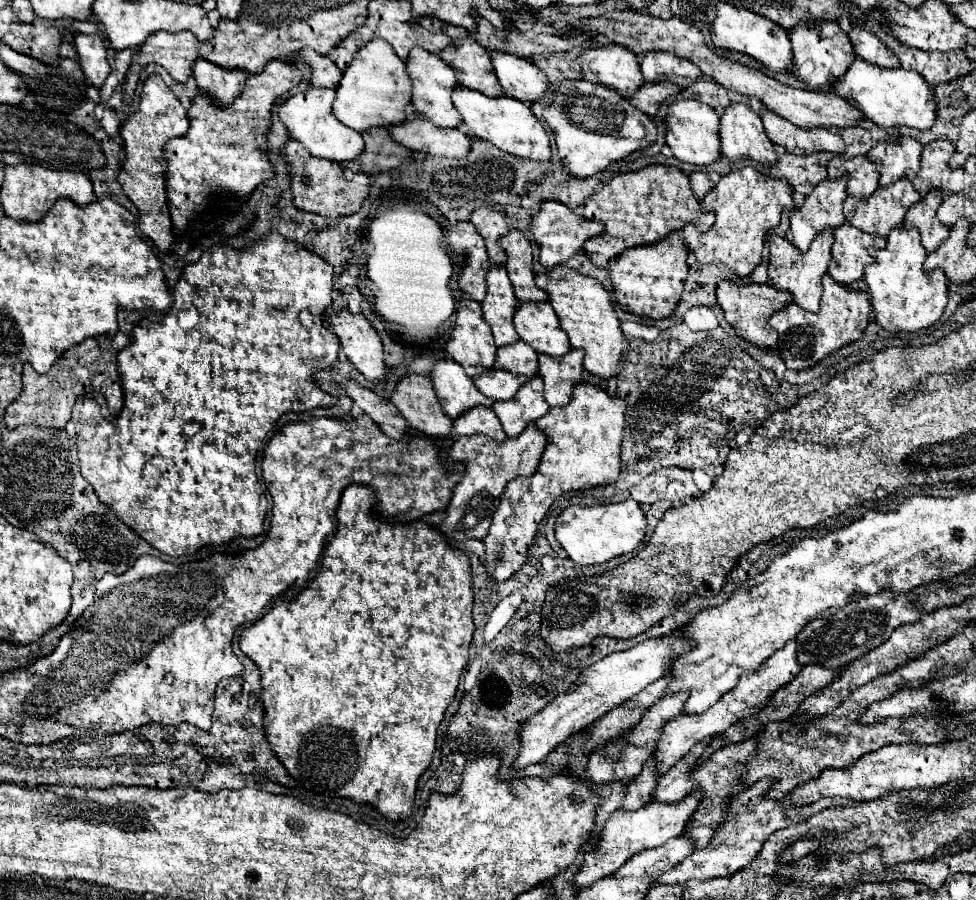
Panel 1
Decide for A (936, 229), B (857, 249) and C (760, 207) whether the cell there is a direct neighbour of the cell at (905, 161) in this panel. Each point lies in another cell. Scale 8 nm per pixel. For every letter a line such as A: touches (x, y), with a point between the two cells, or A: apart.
A: apart
B: apart
C: apart

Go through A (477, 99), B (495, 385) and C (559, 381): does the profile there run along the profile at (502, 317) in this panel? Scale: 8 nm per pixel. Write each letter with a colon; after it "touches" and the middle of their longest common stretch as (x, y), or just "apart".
A: apart
B: touches (509, 343)
C: apart

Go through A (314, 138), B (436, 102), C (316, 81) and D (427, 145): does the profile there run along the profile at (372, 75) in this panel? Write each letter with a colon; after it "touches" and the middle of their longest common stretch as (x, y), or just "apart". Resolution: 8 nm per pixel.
A: touches (339, 119)
B: touches (410, 80)
C: touches (340, 79)
D: touches (397, 123)

